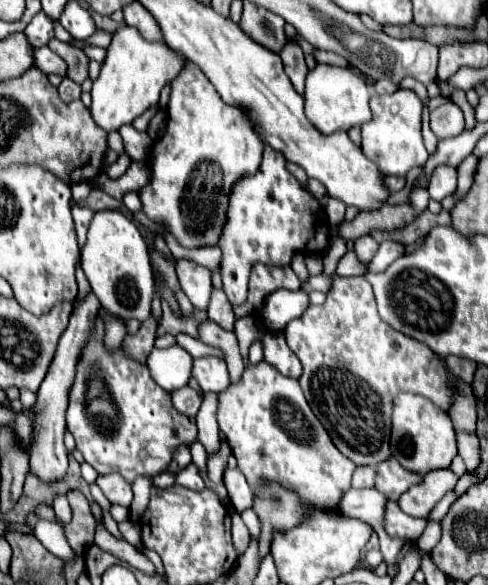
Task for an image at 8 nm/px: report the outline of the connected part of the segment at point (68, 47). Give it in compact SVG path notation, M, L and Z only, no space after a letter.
M52 39L48 43L48 47L68 63L68 77L72 81L82 83L84 79L88 79L90 59L86 57L86 53L80 47L74 47L72 43L64 43L64 41L58 41L58 39Z

